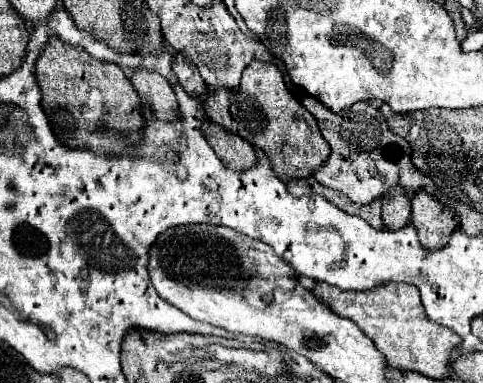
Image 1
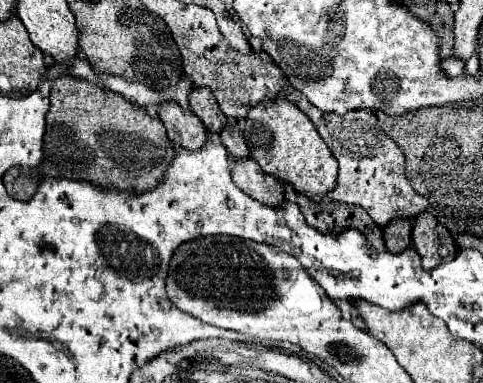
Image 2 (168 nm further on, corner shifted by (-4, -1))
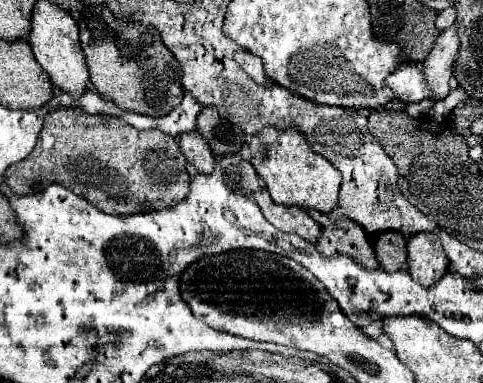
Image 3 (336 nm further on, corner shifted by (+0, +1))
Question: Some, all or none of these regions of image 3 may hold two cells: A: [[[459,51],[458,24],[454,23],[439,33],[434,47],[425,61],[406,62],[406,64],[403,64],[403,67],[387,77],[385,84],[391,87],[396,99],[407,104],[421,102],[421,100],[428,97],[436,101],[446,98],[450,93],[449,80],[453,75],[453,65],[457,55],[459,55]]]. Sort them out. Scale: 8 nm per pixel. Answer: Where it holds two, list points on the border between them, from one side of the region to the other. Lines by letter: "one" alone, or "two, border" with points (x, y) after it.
A: two, border (423, 62), (424, 79), (431, 88), (430, 97)

